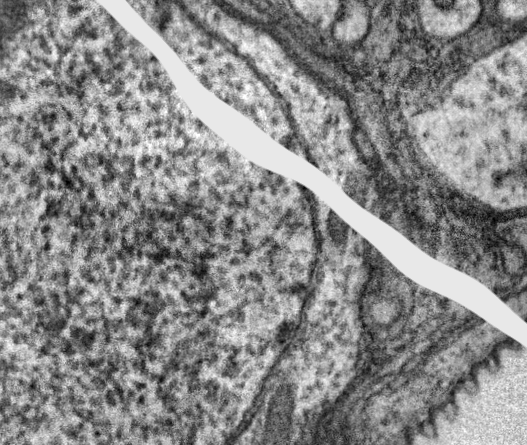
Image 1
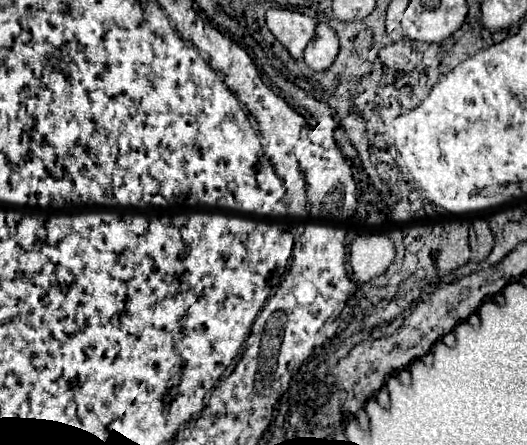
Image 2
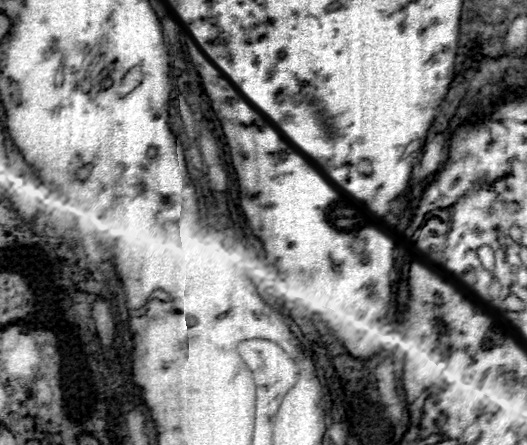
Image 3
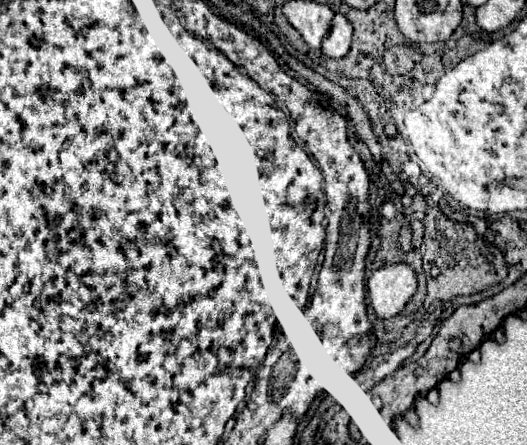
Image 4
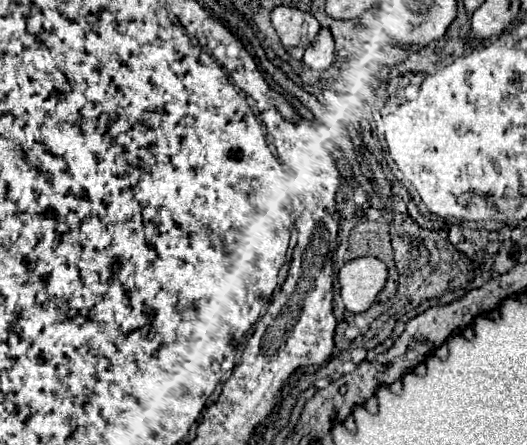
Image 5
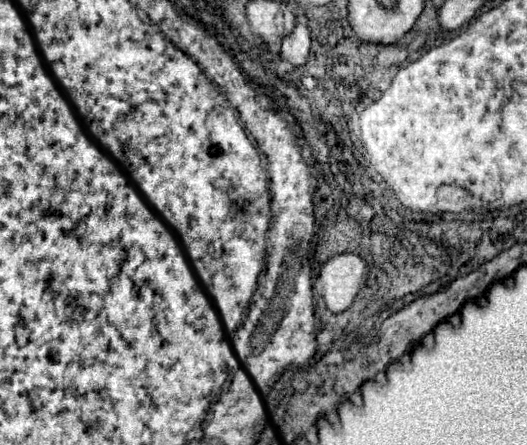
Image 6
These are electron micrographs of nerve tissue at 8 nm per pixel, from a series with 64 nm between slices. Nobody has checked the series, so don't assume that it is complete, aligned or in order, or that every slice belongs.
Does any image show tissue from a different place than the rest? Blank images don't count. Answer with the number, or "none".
3

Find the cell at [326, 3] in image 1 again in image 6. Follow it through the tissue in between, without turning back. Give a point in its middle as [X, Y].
[272, 23]

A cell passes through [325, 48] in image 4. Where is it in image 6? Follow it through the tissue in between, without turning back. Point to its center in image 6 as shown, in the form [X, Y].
[296, 50]

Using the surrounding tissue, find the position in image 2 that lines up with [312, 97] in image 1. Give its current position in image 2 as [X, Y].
[283, 115]

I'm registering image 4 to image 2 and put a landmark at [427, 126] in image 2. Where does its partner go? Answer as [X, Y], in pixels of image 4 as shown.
[439, 118]

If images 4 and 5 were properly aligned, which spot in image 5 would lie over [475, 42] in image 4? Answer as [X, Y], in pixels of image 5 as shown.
[469, 43]

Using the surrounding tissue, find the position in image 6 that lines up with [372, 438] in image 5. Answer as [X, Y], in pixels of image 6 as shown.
[359, 439]

